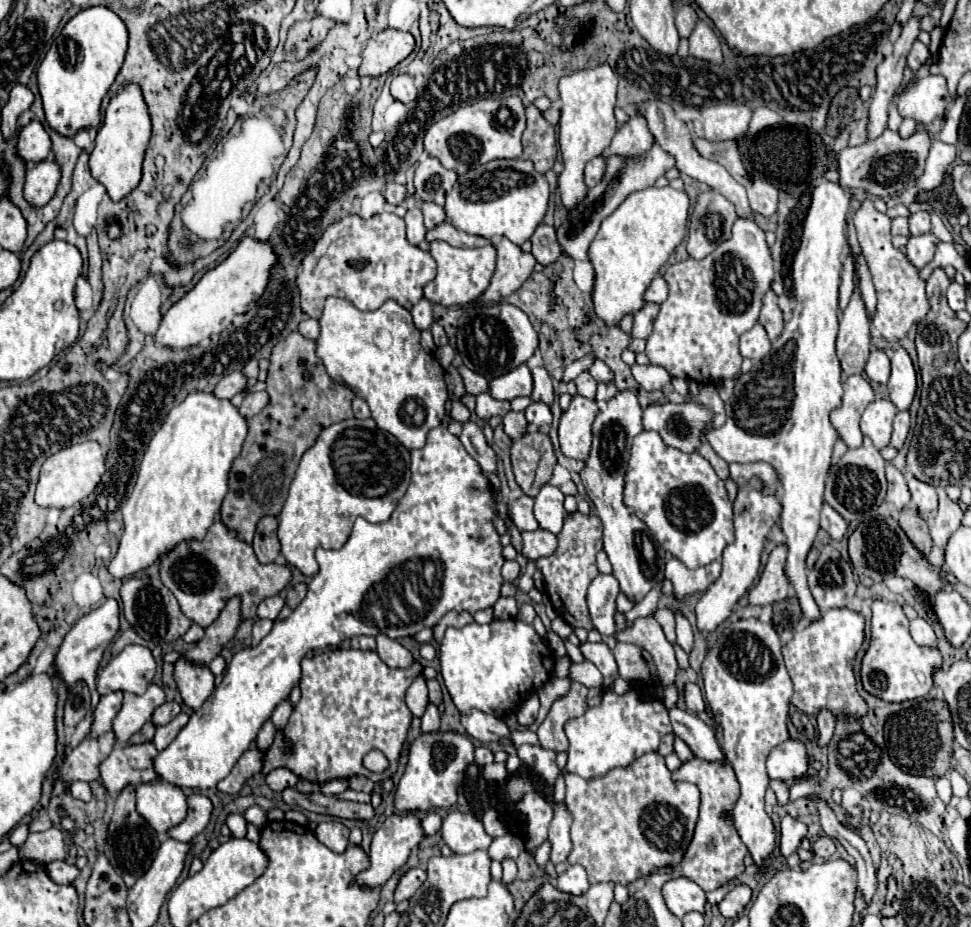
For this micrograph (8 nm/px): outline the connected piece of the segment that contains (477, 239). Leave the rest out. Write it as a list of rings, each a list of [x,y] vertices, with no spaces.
[[[442,222],[438,224],[434,230],[430,230],[426,234],[426,240],[432,242],[432,240],[444,240],[448,242],[450,246],[458,246],[458,248],[480,248],[484,244],[494,244],[492,240],[488,238],[482,238],[482,236],[470,236],[454,226],[450,226],[448,222]]]

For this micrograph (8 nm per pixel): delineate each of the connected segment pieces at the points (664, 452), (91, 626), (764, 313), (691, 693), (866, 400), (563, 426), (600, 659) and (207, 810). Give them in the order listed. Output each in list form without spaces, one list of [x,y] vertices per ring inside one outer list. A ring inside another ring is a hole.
[[[642,432],[632,442],[624,480],[624,504],[628,504],[636,512],[636,516],[650,528],[658,544],[674,558],[682,560],[688,568],[698,568],[710,564],[712,560],[718,560],[722,556],[722,550],[734,540],[732,502],[728,500],[724,482],[716,476],[710,462],[698,452],[684,454],[676,448],[666,446],[656,432]]]
[[[108,598],[100,608],[92,610],[92,612],[86,614],[86,616],[82,616],[82,618],[74,624],[74,628],[66,634],[66,638],[62,640],[62,644],[60,644],[58,652],[56,652],[56,658],[54,658],[54,676],[58,676],[66,686],[72,686],[74,682],[84,680],[84,682],[88,684],[91,692],[92,710],[85,716],[84,720],[76,726],[74,734],[70,736],[70,744],[72,744],[72,746],[76,746],[76,744],[86,736],[88,728],[92,725],[92,714],[100,700],[100,694],[96,689],[96,670],[98,670],[98,664],[100,664],[100,660],[102,660],[102,654],[104,654],[106,646],[112,642],[112,638],[116,636],[118,628],[120,628],[118,602],[112,600],[112,598]]]
[[[768,290],[764,296],[758,322],[764,326],[764,330],[772,342],[778,340],[778,336],[782,334],[782,328],[784,328],[784,318],[778,308],[778,296],[772,290]]]
[[[688,684],[688,686],[684,688],[684,700],[686,700],[688,708],[690,708],[692,712],[696,712],[696,714],[706,710],[706,704],[704,704],[704,700],[702,700],[702,692],[700,692],[698,684]]]
[[[862,374],[850,376],[844,382],[844,396],[840,408],[832,412],[832,424],[838,434],[844,438],[848,448],[858,448],[862,444],[862,430],[860,430],[860,416],[866,406],[874,400],[874,390]]]
[[[584,396],[572,398],[570,408],[562,414],[558,428],[560,448],[568,458],[588,460],[590,440],[592,440],[590,426],[596,414],[598,414],[598,406],[594,400],[588,400]]]
[[[582,642],[580,644],[580,652],[584,654],[586,660],[590,660],[592,664],[596,664],[596,668],[600,668],[600,672],[604,674],[604,688],[612,688],[612,680],[618,674],[616,672],[616,662],[612,652],[608,650],[606,644],[592,644],[592,642]]]
[[[202,794],[188,796],[188,816],[178,826],[172,826],[168,830],[168,838],[180,842],[192,840],[196,834],[200,834],[206,828],[210,814],[212,814],[212,802],[206,796]]]

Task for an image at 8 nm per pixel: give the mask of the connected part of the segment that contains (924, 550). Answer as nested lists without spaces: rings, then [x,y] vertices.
[[[908,506],[900,512],[900,528],[904,530],[904,534],[908,536],[908,540],[912,540],[914,548],[928,560],[930,550],[932,550],[932,538],[930,538],[930,530],[926,526],[926,522],[918,516],[918,510]]]

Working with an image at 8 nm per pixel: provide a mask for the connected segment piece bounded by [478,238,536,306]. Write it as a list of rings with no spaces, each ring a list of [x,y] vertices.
[[[508,238],[496,240],[496,272],[490,280],[490,286],[482,292],[478,298],[478,304],[492,306],[500,302],[502,298],[516,292],[524,280],[534,270],[534,256],[528,252],[522,252],[516,244],[512,244]]]

